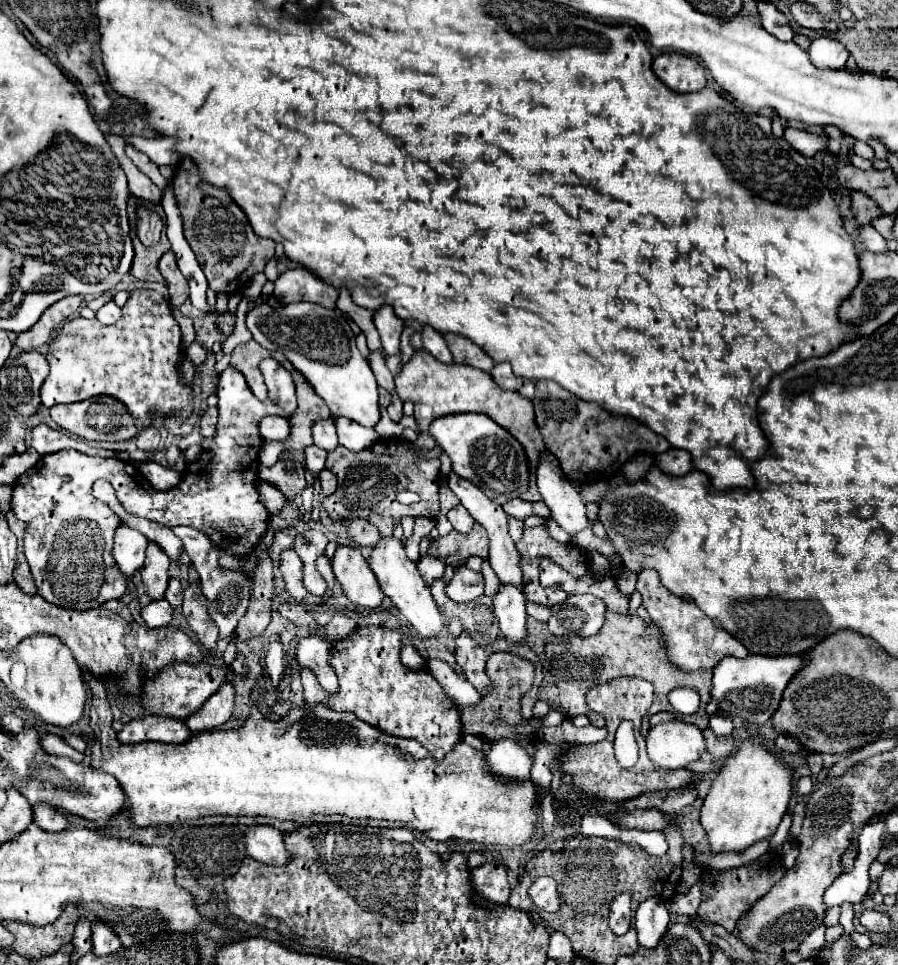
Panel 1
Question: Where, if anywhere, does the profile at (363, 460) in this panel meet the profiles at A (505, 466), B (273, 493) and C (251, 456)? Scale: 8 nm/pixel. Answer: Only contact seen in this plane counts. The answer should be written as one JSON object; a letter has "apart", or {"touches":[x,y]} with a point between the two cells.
{"A":{"touches":[432,438]},"B":"apart","C":"apart"}

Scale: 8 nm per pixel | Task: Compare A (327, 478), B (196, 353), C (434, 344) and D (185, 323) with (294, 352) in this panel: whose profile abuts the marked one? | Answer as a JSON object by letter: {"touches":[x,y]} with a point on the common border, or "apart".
{"A":"apart","B":"apart","C":"apart","D":"apart"}

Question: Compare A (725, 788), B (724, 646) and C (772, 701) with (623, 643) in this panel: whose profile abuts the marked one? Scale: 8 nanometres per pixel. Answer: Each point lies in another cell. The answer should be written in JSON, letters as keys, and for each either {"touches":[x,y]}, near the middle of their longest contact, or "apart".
{"A":"apart","B":{"touches":[667,656]},"C":{"touches":[711,684]}}

